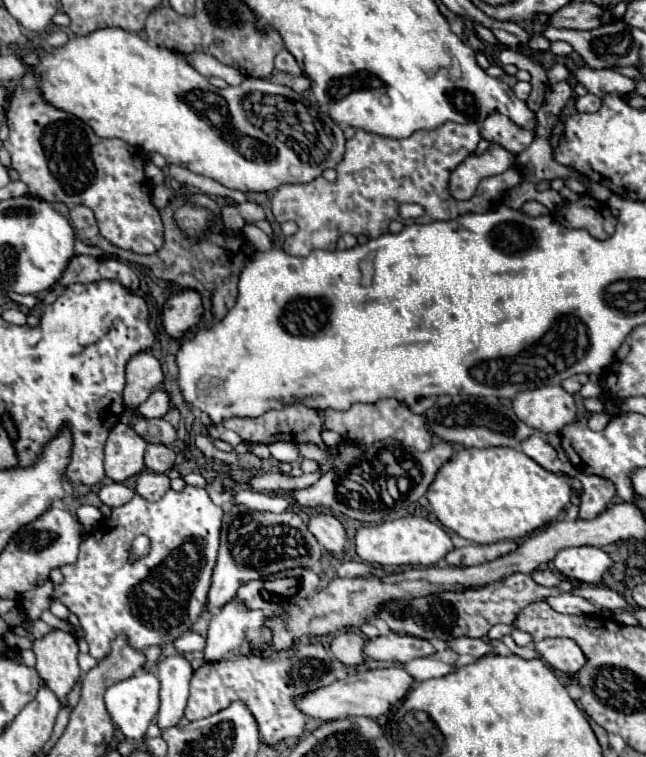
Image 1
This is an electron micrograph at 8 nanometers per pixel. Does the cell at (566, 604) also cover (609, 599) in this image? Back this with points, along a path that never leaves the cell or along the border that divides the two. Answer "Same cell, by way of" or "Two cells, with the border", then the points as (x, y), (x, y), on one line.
Two cells, with the border (570, 593), (572, 595), (582, 596), (583, 598), (590, 600), (593, 604), (596, 604), (600, 609), (603, 610)

